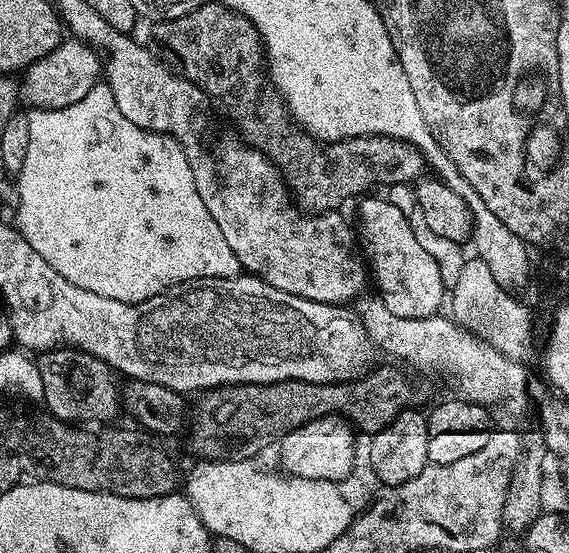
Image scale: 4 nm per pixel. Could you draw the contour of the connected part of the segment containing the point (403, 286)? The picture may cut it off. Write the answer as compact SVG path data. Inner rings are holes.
M376 195L365 196L359 202L361 205L356 209L356 217L360 220L358 241L362 246L363 256L370 262L371 276L372 273L376 276L376 285L380 288L377 289L378 296L384 300L388 310L394 311L394 315L402 315L406 319L431 317L437 312L436 305L442 304L443 301L445 304L446 301L446 286L440 274L438 263L434 263L434 259L430 259L429 253L414 239L408 222L409 214L404 209L400 210L392 201L383 201L380 197L372 196Z

